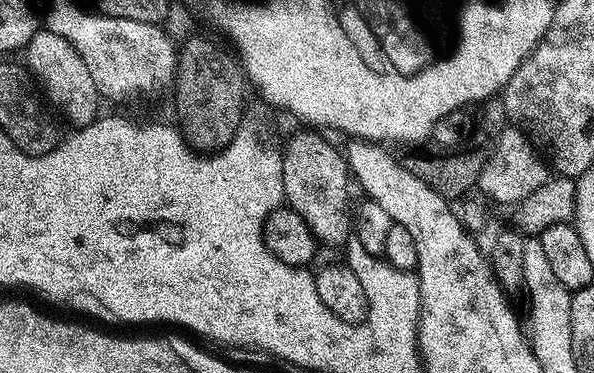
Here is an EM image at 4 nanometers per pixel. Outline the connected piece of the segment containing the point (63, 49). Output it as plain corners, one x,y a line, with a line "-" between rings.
39,30
26,43
24,55
24,64
30,75
40,85
46,99
67,121
70,119
74,126
81,126
98,119
100,97
96,85
88,75
88,66
84,66
84,58
80,58
80,54
72,50
72,42
64,42
60,34

